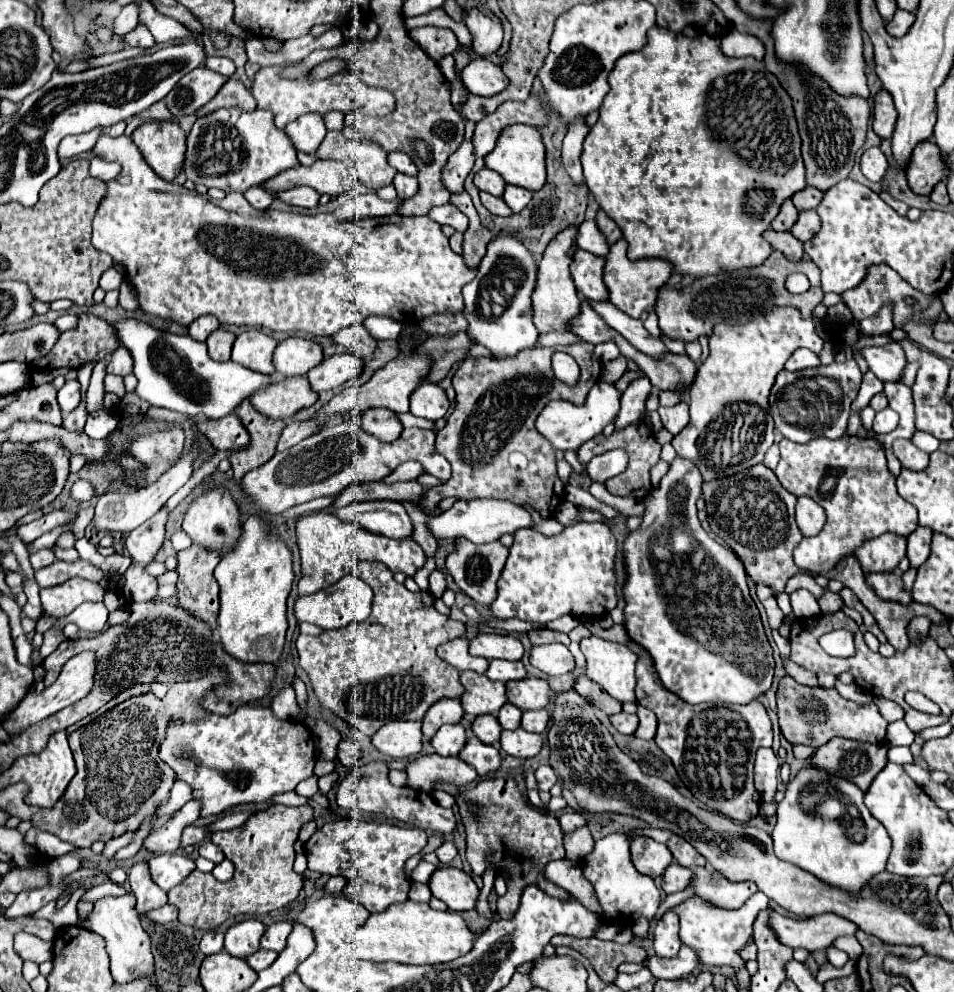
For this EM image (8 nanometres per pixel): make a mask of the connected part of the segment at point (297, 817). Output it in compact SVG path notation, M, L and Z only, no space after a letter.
M272 805L272 807L264 809L264 811L254 813L252 821L246 821L246 827L212 833L212 843L224 851L228 861L234 863L234 867L236 867L234 877L230 881L219 882L211 873L192 871L184 881L167 893L168 903L178 907L178 921L182 925L190 925L194 929L212 931L220 923L224 923L228 917L236 917L236 915L242 915L242 913L262 915L262 913L282 909L282 907L290 905L292 901L296 901L296 897L298 897L298 893L300 893L300 889L304 885L304 877L292 871L294 843L298 839L300 827L306 821L312 819L312 813L314 813L312 805L302 805L302 807Z

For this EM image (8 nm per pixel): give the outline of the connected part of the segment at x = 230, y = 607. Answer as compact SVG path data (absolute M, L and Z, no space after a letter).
M250 517L242 523L242 535L236 549L224 555L214 571L214 577L220 585L220 615L218 615L218 631L224 651L242 661L242 663L276 663L282 655L284 635L286 635L286 597L292 589L292 553L278 539L270 535L270 527L260 517Z

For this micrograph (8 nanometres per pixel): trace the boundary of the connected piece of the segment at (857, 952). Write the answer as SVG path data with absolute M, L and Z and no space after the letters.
M838 937L836 941L834 941L834 947L838 947L838 949L842 949L842 951L846 951L848 955L850 955L850 959L858 959L860 955L862 955L862 945L858 943L858 939L856 937Z

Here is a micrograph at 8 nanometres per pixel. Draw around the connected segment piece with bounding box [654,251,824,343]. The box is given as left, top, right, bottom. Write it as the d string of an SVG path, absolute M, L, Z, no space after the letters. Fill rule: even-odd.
M772 251L772 255L758 267L748 269L736 269L730 273L720 275L708 275L702 279L696 279L692 285L682 289L658 289L658 299L654 305L654 311L658 315L658 327L660 331L670 339L680 339L684 343L696 341L700 335L712 335L712 329L716 323L748 323L748 319L762 317L764 305L766 311L772 311L776 307L794 307L800 311L804 319L812 317L812 309L822 301L824 291L820 287L820 269L812 261L800 261L790 263L780 251ZM792 273L804 273L810 279L810 289L802 295L790 293L784 283L786 277Z

